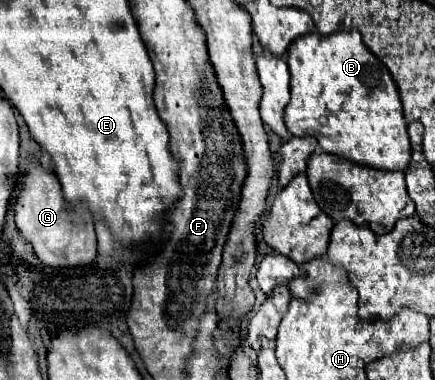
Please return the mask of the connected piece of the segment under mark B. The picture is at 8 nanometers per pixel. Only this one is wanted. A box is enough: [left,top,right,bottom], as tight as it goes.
[285,30,411,170]

